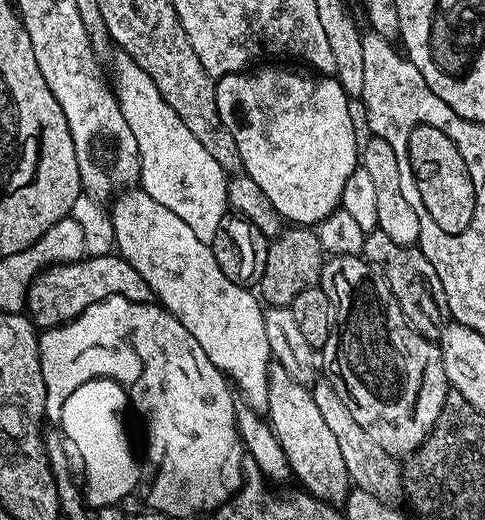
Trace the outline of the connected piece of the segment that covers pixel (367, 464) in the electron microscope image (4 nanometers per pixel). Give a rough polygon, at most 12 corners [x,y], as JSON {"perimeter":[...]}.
{"perimeter":[[330,381],[312,392],[358,491],[395,502],[400,461],[354,421]]}

